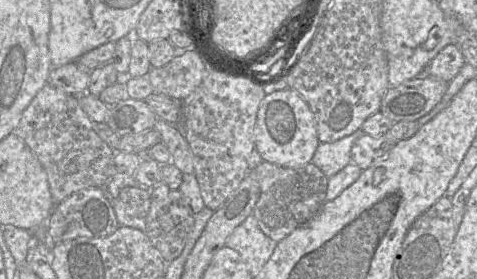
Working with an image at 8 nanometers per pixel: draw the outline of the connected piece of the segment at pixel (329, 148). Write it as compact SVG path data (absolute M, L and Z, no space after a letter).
M357 132L331 143L320 143L311 163L317 166L328 178L337 174L352 162L351 150L363 135Z

